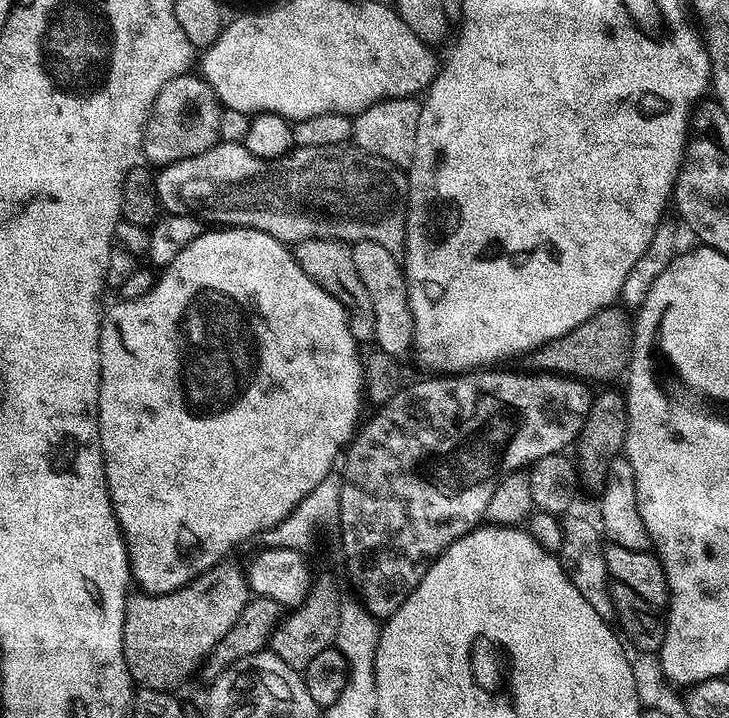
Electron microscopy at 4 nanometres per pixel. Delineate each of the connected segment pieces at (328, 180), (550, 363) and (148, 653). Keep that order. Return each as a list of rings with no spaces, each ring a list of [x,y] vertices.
[[[218,142],[210,146],[202,154],[194,154],[194,158],[186,158],[182,162],[163,165],[155,173],[156,197],[160,199],[160,207],[169,216],[191,216],[197,222],[203,222],[208,226],[227,226],[229,228],[253,228],[259,232],[270,234],[275,240],[283,244],[295,246],[307,240],[339,240],[349,246],[358,242],[378,242],[386,250],[397,254],[404,252],[404,239],[406,238],[406,214],[408,213],[408,178],[403,168],[396,168],[390,162],[386,162],[377,156],[371,156],[363,152],[361,148],[349,146],[347,143],[331,144],[330,146],[296,146],[287,156],[277,156],[274,160],[263,160],[250,150],[246,150],[243,142]]]
[[[619,307],[603,308],[598,314],[586,318],[582,326],[546,342],[541,348],[527,353],[526,361],[533,373],[565,376],[570,380],[604,386],[615,376],[623,377],[632,358],[633,325],[619,312]]]
[[[221,562],[206,570],[190,583],[182,585],[178,590],[167,592],[161,596],[153,596],[147,592],[137,591],[124,601],[124,657],[128,672],[132,675],[133,685],[150,690],[172,692],[183,680],[197,675],[210,650],[222,642],[223,636],[229,632],[230,626],[238,622],[242,610],[246,610],[250,599],[248,579],[243,567],[232,562]]]

